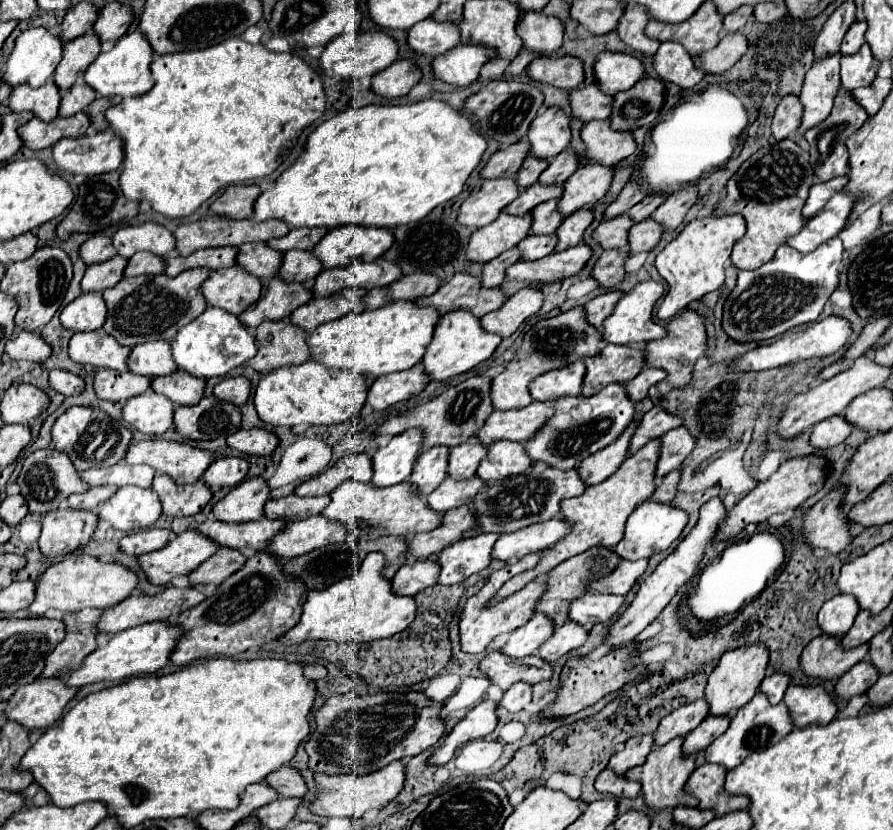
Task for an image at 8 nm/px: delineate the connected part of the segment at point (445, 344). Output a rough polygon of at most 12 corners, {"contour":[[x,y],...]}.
{"contour":[[466,310],[444,314],[424,354],[430,380],[464,374],[500,336]]}

